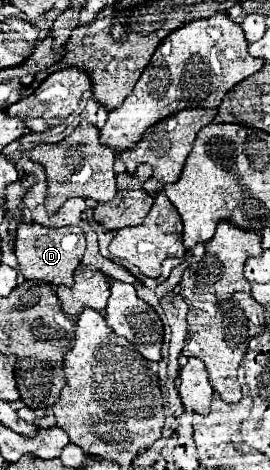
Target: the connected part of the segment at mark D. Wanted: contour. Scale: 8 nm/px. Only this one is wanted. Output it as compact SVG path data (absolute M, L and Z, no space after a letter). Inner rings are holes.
M22 221L16 231L16 259L18 259L18 269L24 275L24 279L38 279L46 281L52 285L74 285L72 273L78 267L82 255L84 255L84 233L80 227L46 227L38 225L34 221Z

